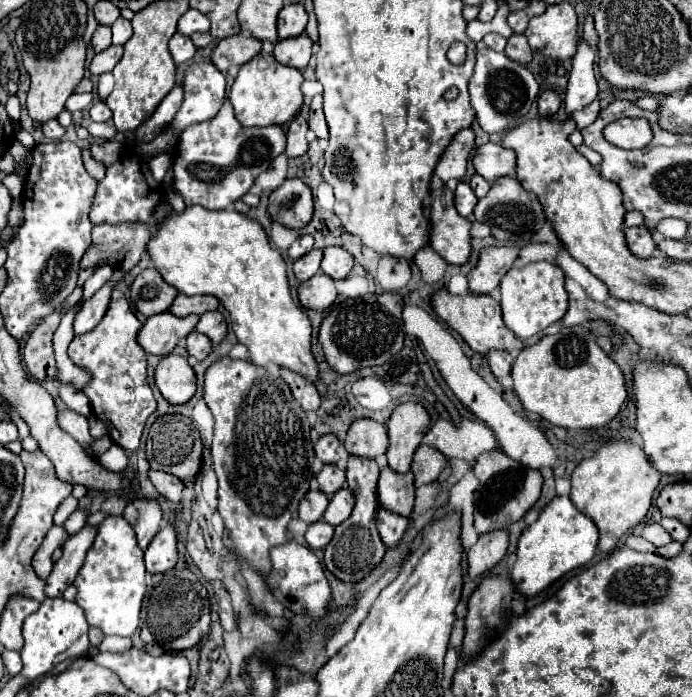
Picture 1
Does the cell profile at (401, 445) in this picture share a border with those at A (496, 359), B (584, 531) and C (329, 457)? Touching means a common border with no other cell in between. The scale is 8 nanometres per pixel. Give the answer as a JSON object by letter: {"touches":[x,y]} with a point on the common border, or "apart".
{"A":"apart","B":"apart","C":"apart"}

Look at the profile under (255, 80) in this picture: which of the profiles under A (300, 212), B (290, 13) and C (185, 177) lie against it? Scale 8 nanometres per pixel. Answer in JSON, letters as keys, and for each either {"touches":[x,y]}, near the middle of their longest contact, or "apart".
{"A":"apart","B":"apart","C":{"touches":[245,125]}}

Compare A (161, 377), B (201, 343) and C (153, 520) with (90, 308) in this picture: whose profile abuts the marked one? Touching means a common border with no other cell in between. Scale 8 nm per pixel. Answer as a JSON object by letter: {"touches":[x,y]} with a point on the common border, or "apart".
{"A":"apart","B":"apart","C":"apart"}

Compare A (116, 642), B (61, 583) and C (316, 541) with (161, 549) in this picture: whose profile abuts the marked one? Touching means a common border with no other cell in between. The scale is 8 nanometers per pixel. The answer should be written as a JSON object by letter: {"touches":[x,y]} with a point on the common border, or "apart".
{"A":"apart","B":"apart","C":"apart"}

